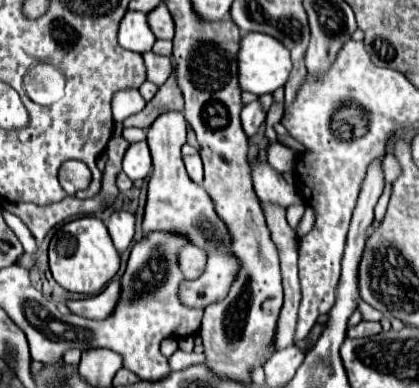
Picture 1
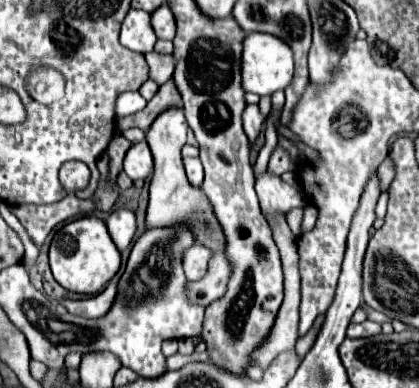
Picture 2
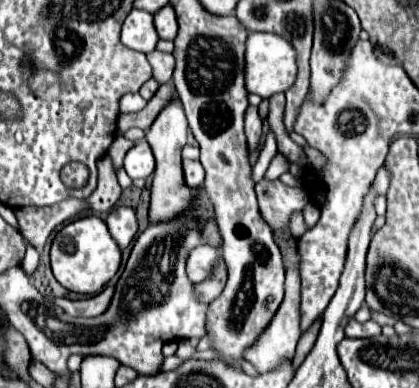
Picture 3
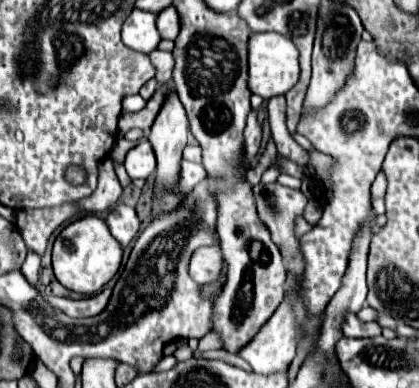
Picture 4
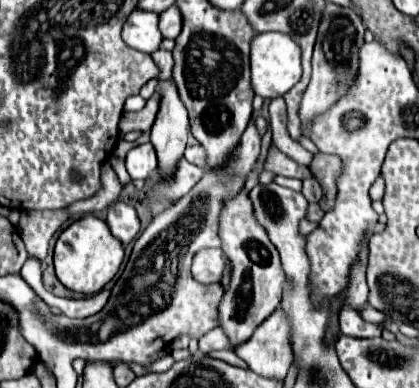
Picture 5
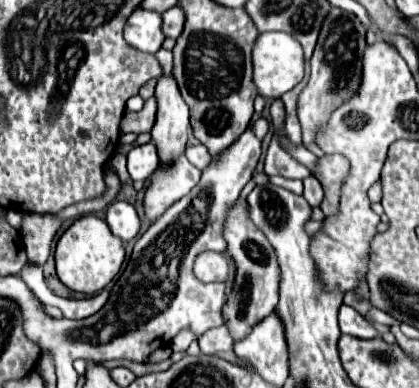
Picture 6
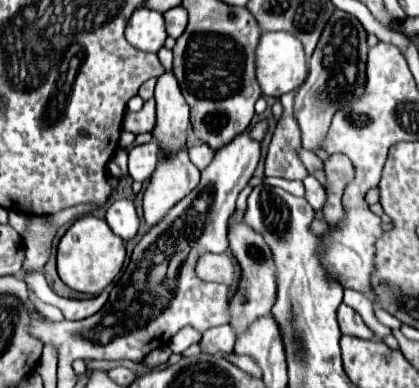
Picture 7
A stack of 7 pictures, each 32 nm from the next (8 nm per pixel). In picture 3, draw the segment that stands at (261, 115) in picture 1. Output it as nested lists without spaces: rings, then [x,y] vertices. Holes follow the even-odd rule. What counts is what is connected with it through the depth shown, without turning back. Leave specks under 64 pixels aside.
[[[250,106],[246,110],[246,116],[244,116],[244,132],[246,132],[246,138],[248,138],[248,148],[250,150],[256,150],[258,140],[260,140],[260,134],[262,134],[262,118],[260,118],[256,106]]]

